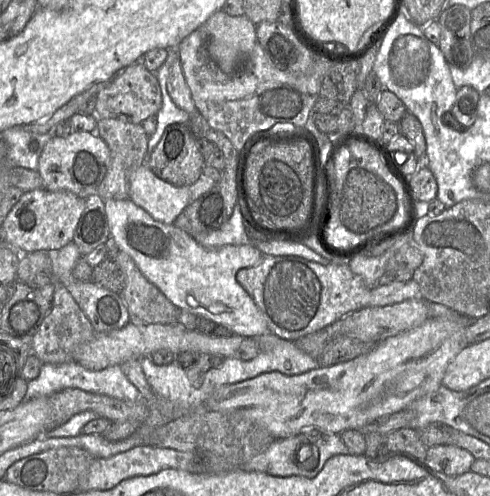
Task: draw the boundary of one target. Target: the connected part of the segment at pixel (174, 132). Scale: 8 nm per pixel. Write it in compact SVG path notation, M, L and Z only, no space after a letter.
M188 124L168 126L159 143L148 154L148 166L160 179L174 186L190 186L202 175L205 160Z

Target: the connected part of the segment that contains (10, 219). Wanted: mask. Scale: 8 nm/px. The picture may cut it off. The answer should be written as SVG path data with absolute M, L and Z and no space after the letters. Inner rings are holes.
M41 188L24 192L2 224L6 244L20 253L60 250L72 242L75 229L85 209L85 202L84 198L68 191L49 191Z

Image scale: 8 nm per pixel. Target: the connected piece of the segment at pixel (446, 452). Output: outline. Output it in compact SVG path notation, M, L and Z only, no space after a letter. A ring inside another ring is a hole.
M436 445L427 449L423 464L434 472L459 476L471 471L474 461L474 456L463 448L454 445Z

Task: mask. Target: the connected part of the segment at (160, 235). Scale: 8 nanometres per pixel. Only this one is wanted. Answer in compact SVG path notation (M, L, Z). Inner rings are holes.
M129 198L104 201L110 236L119 250L127 253L145 278L154 284L180 310L186 310L197 317L209 319L227 327L232 334L259 336L269 332L267 322L248 292L239 284L236 274L240 269L255 266L263 254L252 244L225 245L218 248L205 248L193 236L176 227L164 224L151 217Z

